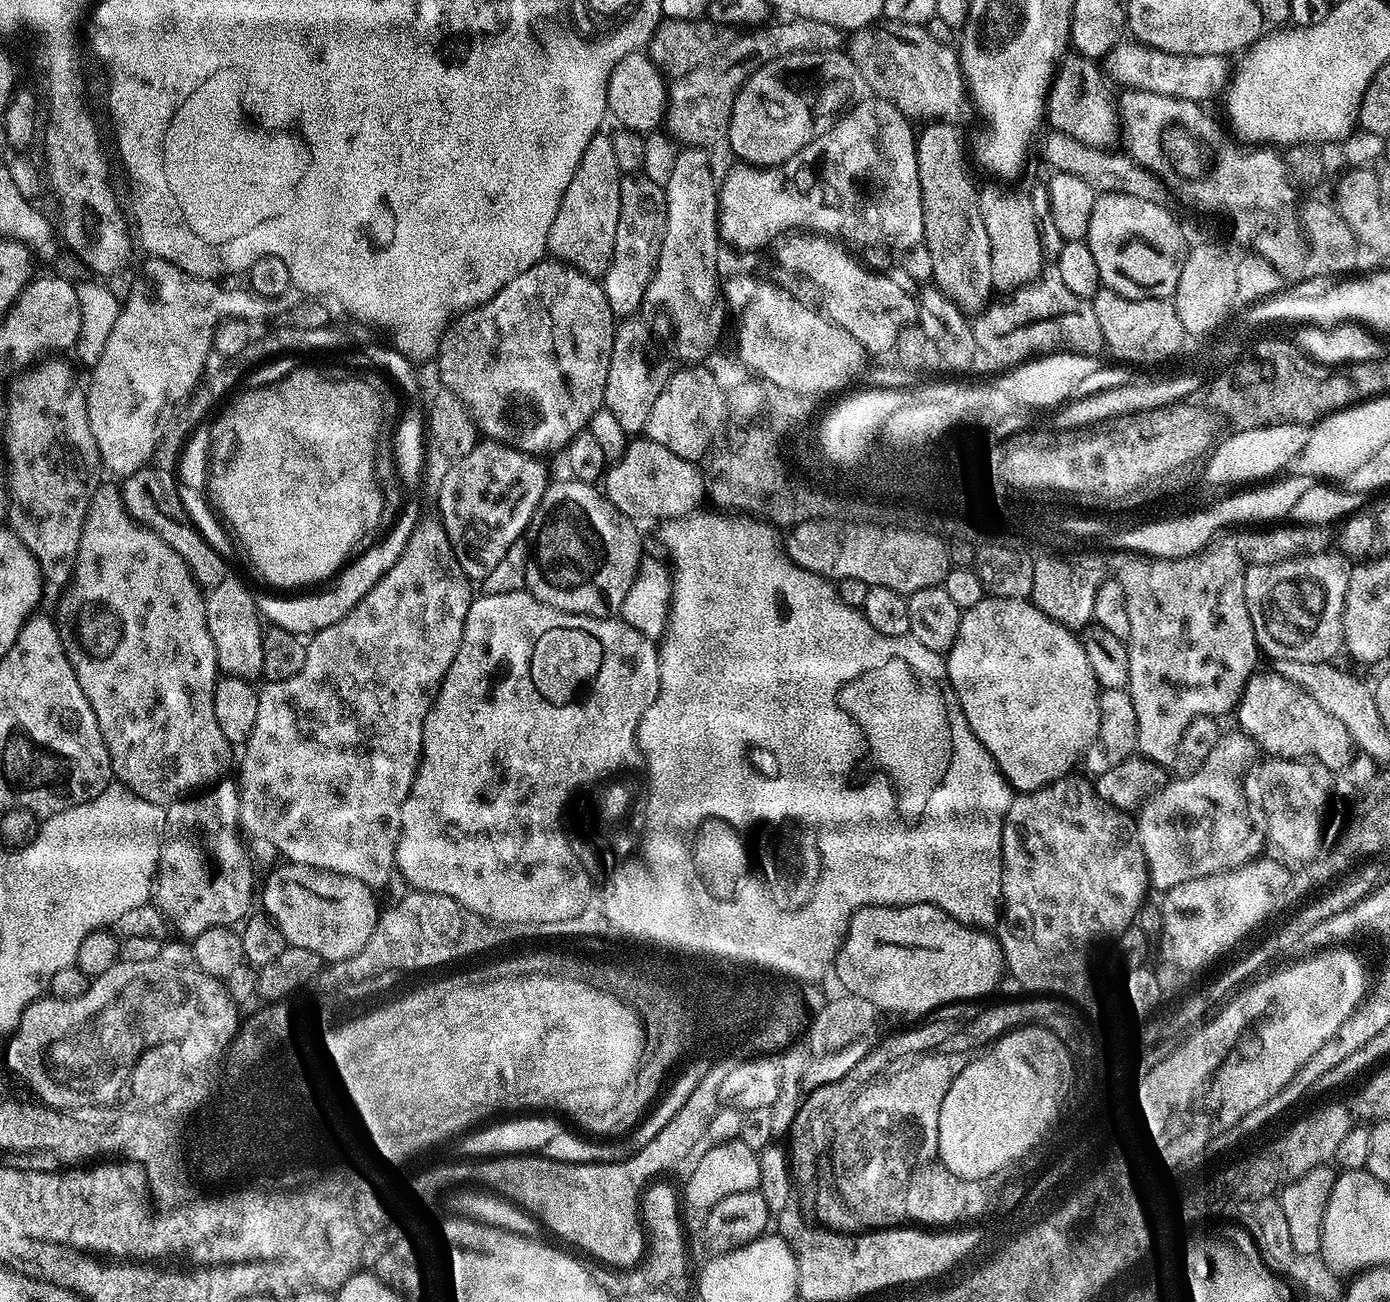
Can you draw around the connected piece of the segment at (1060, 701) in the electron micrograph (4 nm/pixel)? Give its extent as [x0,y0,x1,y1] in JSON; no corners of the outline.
[946,596,1100,794]

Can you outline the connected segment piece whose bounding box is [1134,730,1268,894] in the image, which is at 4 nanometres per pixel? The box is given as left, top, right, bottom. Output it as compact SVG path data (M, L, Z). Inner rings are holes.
M1225 731L1194 774L1169 779L1166 787L1138 810L1134 820L1136 841L1144 855L1148 883L1157 888L1157 893L1169 892L1194 878L1241 868L1263 853L1267 827L1248 809L1244 797L1243 776L1252 752L1254 745L1243 732Z

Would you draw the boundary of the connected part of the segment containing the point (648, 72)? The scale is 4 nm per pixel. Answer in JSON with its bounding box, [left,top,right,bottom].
[608,51,669,134]

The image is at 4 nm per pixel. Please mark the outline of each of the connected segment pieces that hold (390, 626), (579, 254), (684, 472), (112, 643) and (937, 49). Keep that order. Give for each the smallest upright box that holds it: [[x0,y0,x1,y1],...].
[[238,518,474,890],[548,131,622,278],[602,438,704,521],[58,483,230,806],[850,22,974,126]]

